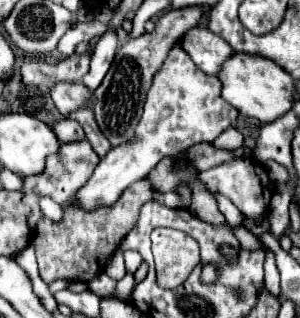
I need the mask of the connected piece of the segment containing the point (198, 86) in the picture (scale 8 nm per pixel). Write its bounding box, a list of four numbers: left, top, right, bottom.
[72,46,238,210]

